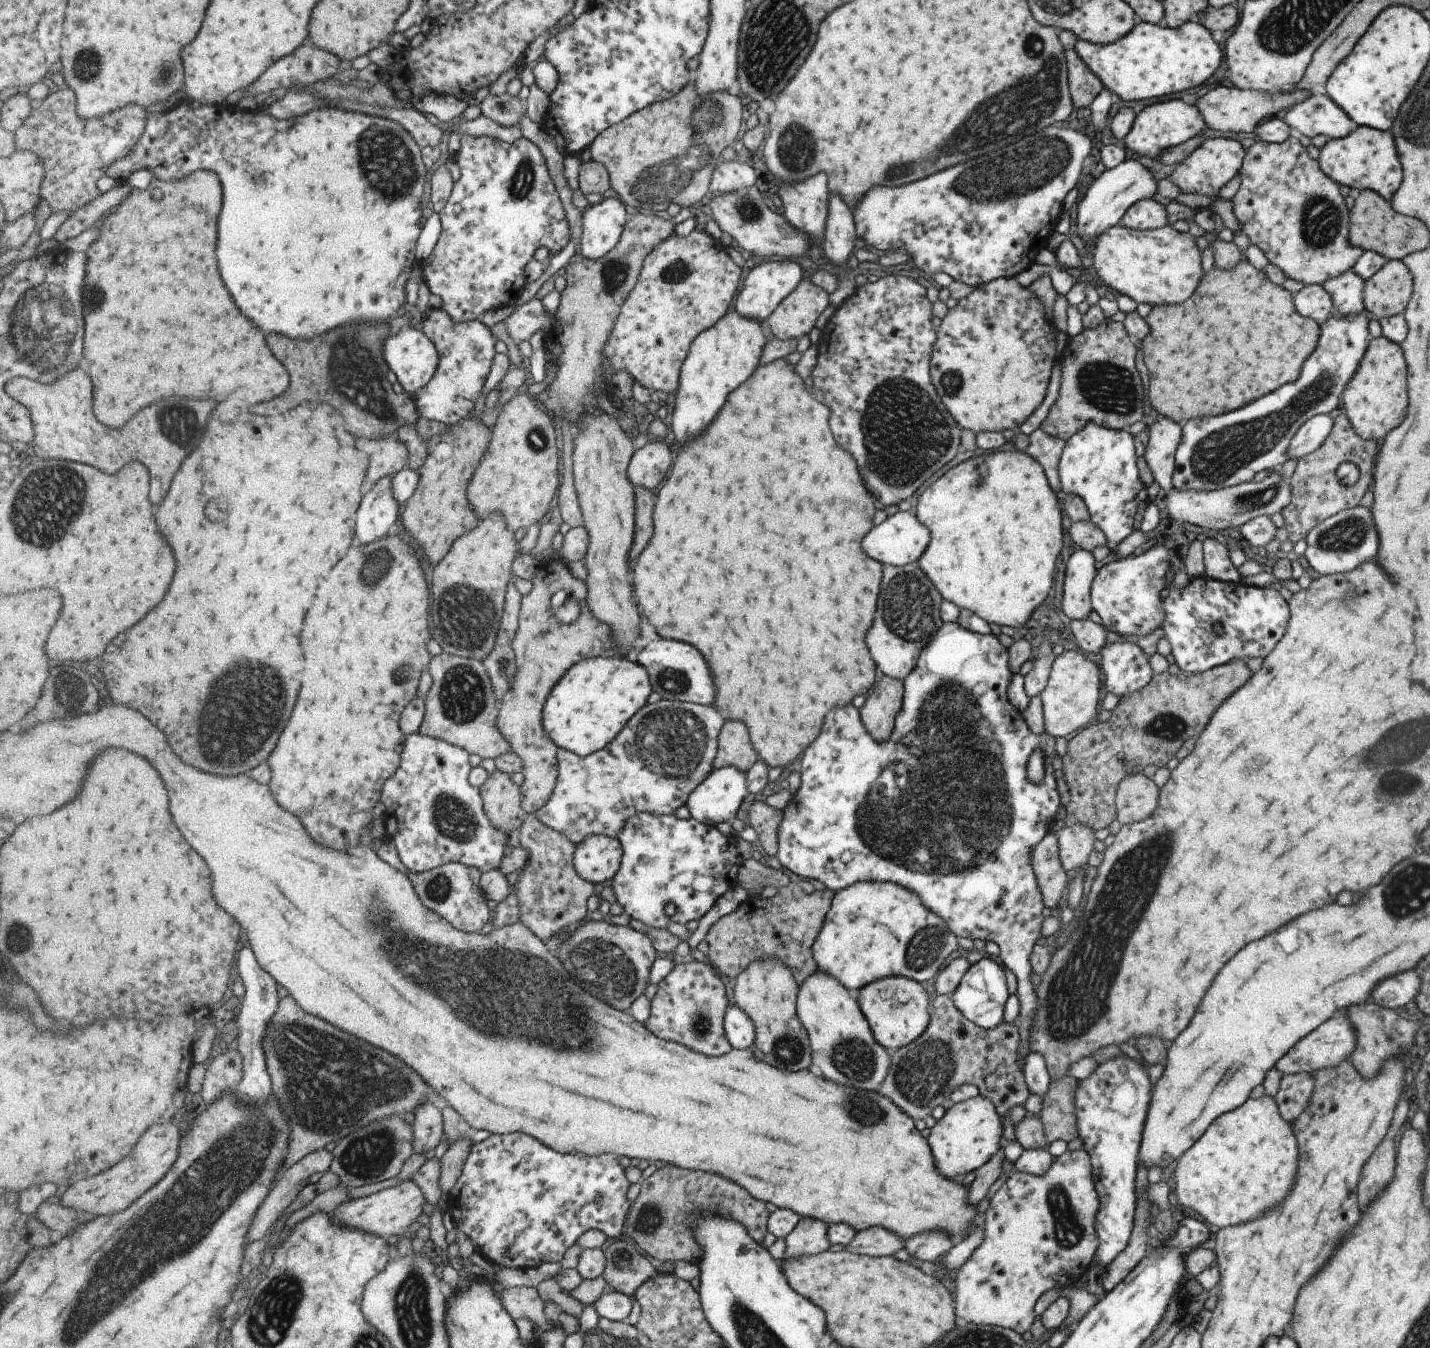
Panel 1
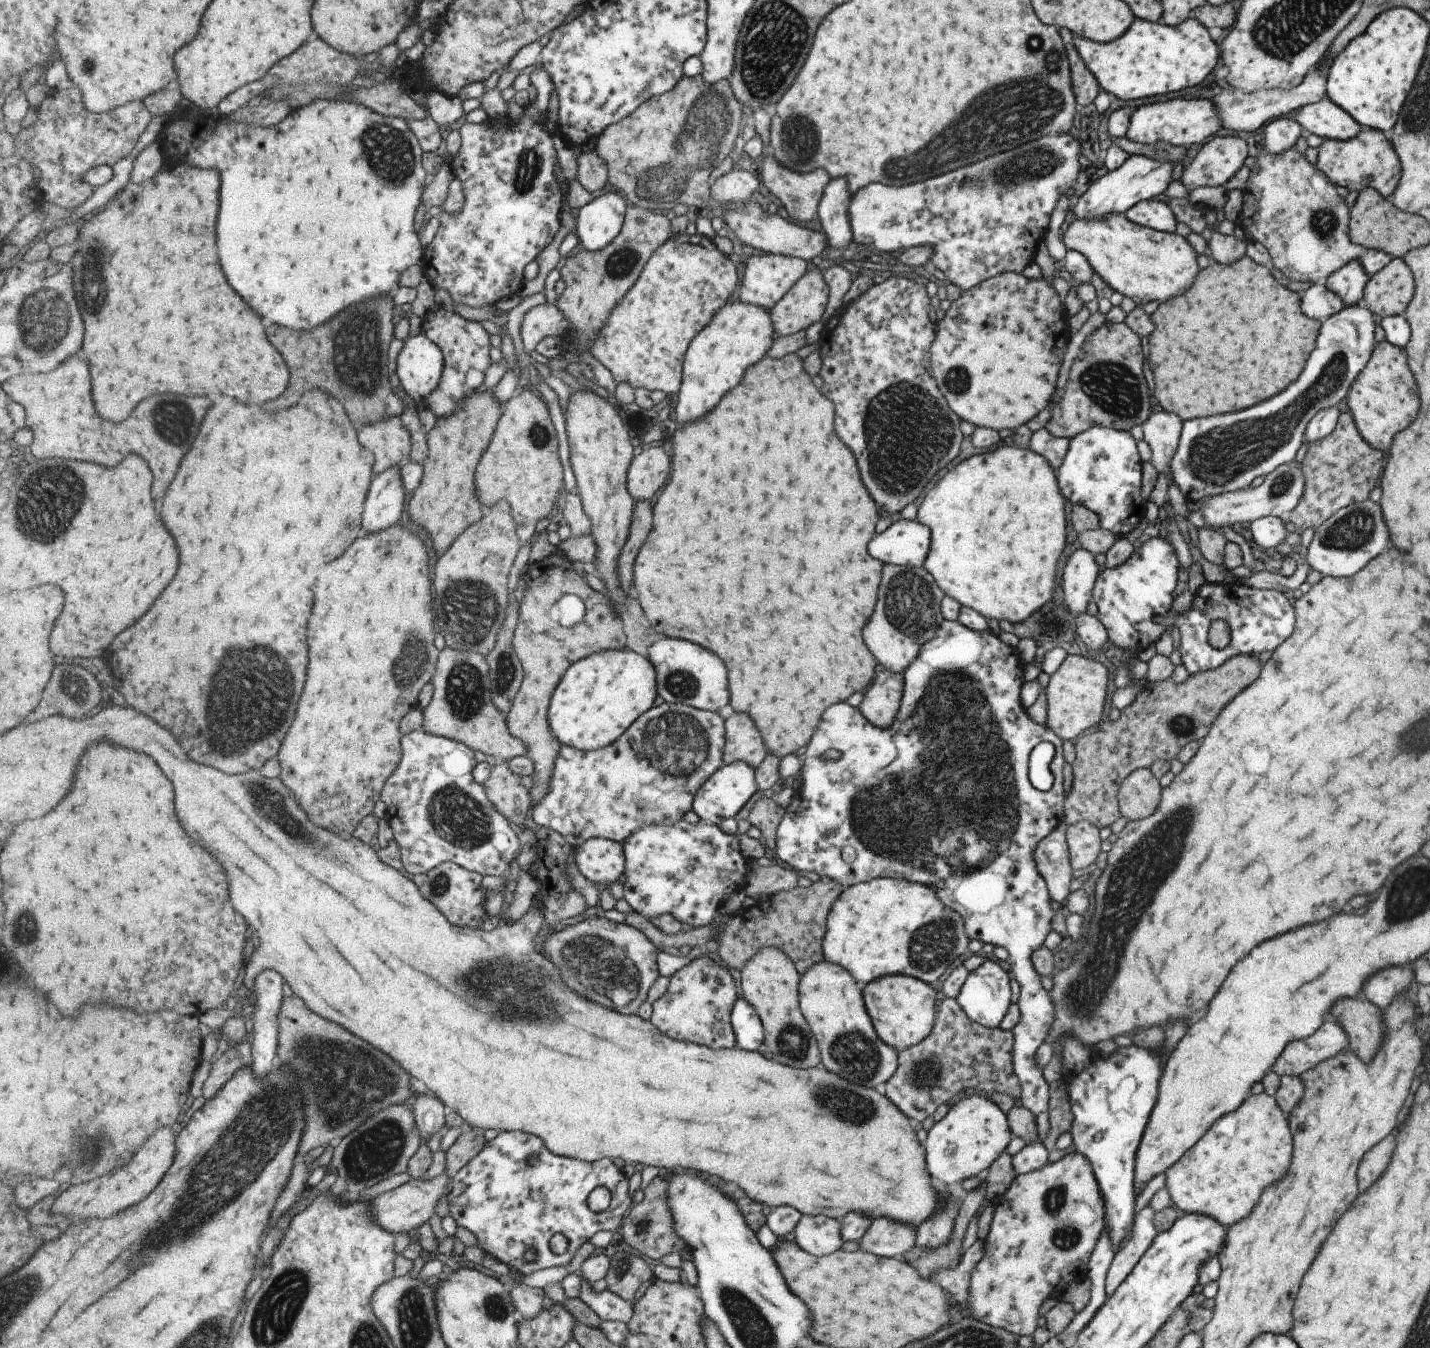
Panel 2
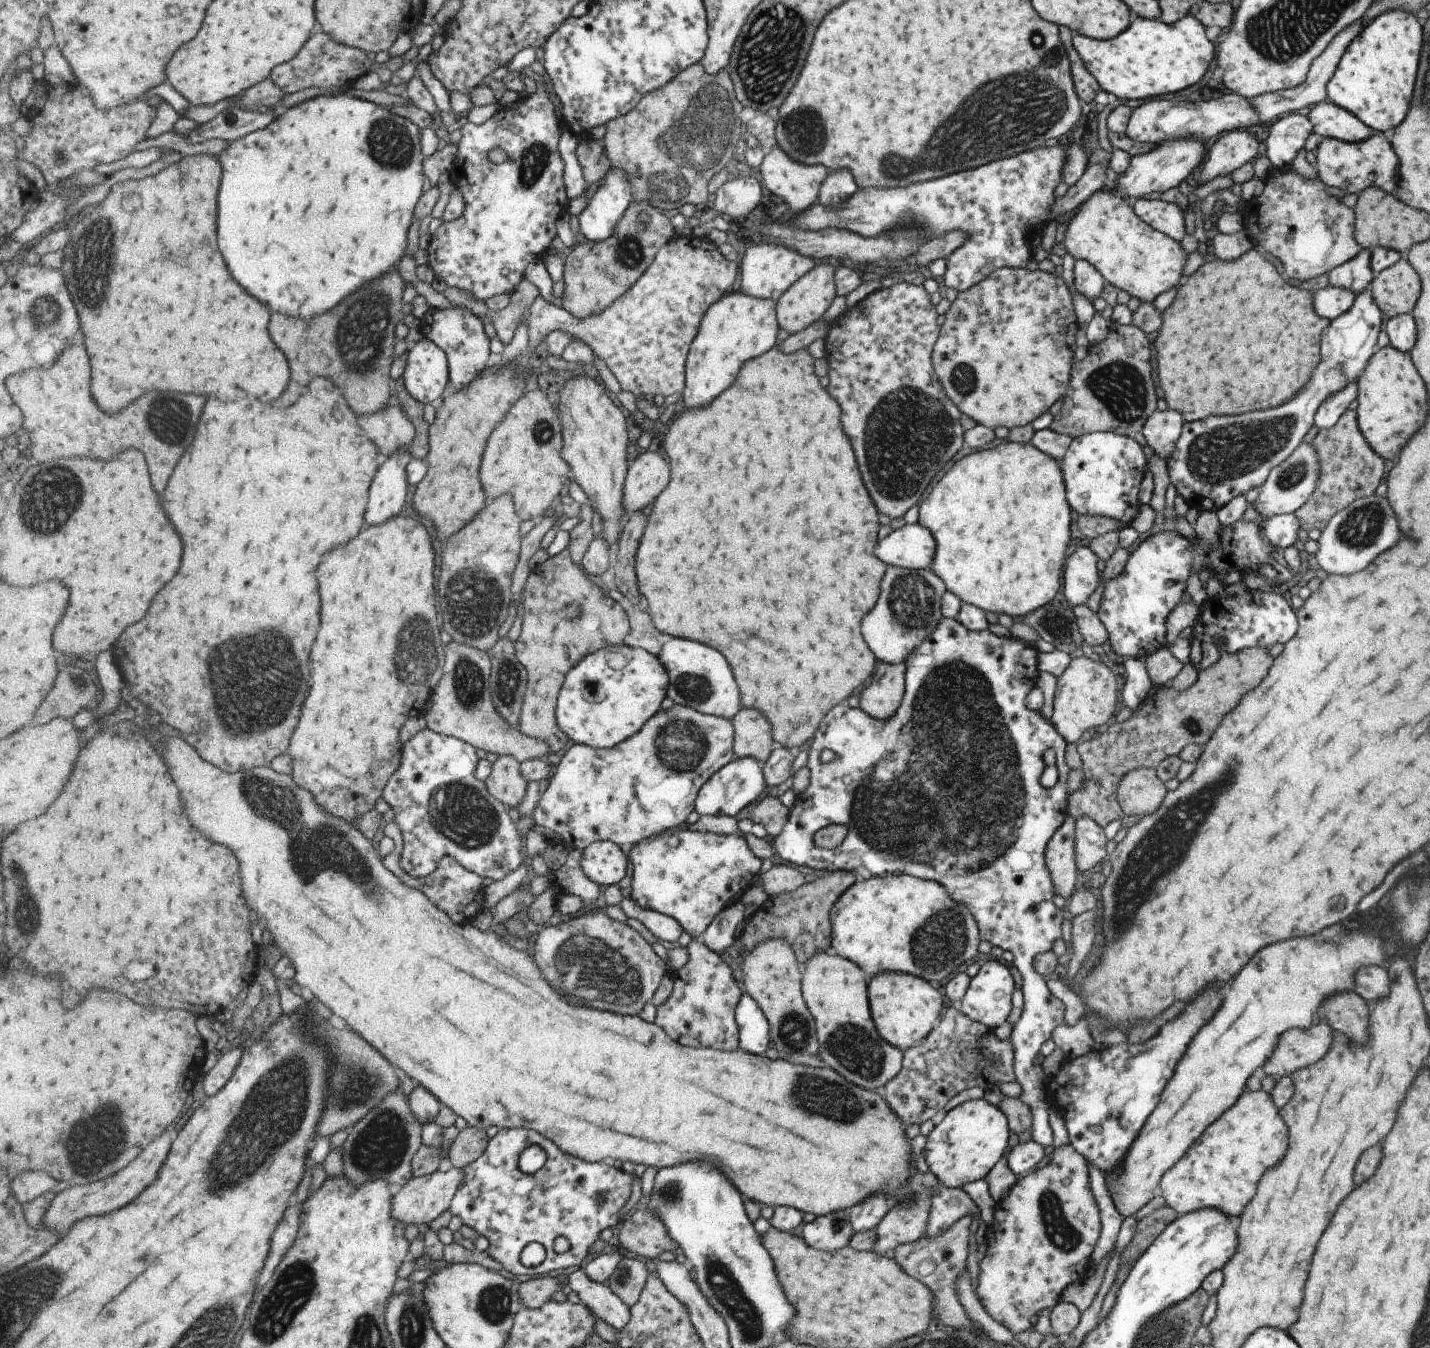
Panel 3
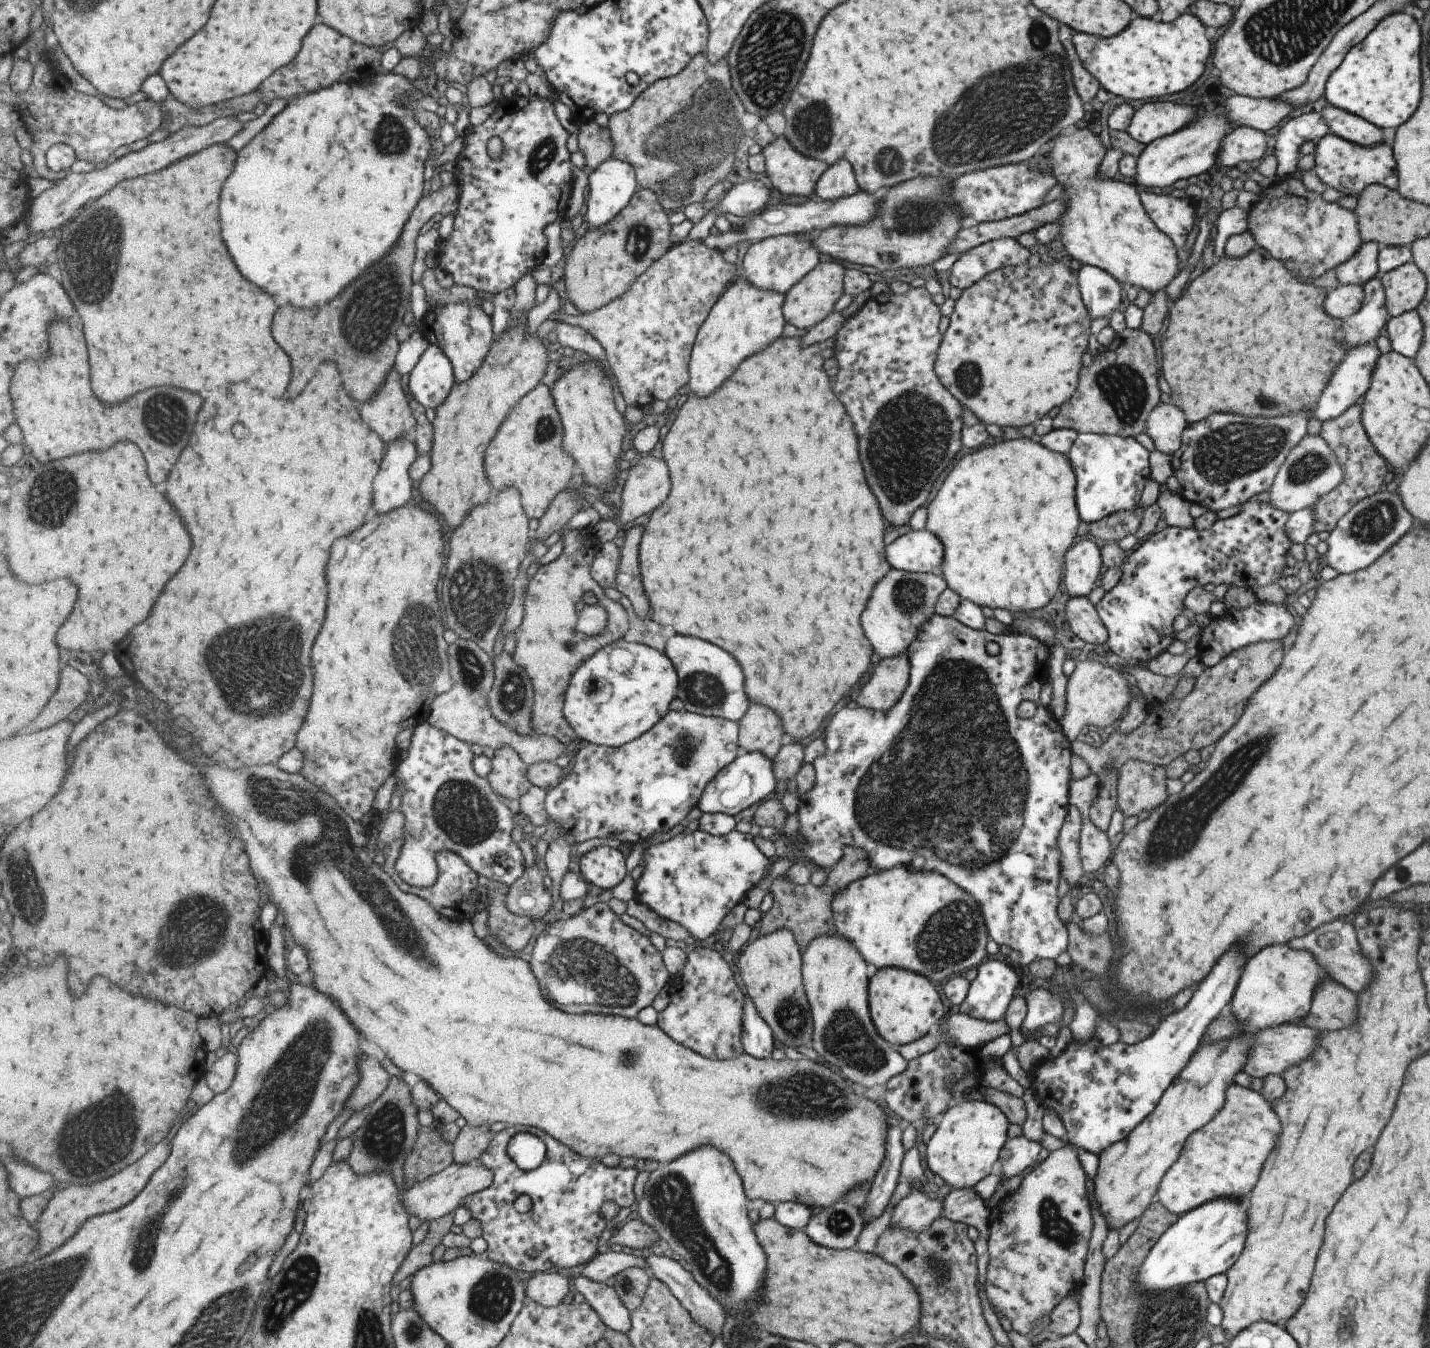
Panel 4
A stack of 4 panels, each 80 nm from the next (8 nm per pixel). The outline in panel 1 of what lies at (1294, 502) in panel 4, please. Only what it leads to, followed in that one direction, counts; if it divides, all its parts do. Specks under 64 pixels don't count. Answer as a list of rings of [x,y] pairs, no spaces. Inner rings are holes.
[[[1276,468],[1275,472],[1271,472],[1259,483],[1250,481],[1211,491],[1171,488],[1169,492],[1157,501],[1153,501],[1152,504],[1158,505],[1163,513],[1167,513],[1167,516],[1177,523],[1184,524],[1186,522],[1203,529],[1227,531],[1228,528],[1237,528],[1257,516],[1268,517],[1271,514],[1279,514],[1289,504],[1289,498],[1291,498],[1289,494],[1291,494],[1289,479],[1281,478],[1281,474]]]

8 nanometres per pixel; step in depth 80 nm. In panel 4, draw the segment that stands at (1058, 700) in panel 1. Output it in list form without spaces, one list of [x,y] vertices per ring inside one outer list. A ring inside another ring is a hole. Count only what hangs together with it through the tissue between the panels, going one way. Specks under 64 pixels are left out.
[[[1084,656],[1075,661],[1073,671],[1066,677],[1065,682],[1065,712],[1057,724],[1063,736],[1069,742],[1076,741],[1080,732],[1089,725],[1095,727],[1114,727],[1123,716],[1132,699],[1129,682],[1123,678],[1122,672],[1114,667],[1109,668],[1105,663],[1086,660]]]

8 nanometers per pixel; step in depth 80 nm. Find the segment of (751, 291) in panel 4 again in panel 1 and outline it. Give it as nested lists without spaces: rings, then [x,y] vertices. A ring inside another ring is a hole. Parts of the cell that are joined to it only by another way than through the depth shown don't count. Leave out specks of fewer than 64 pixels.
[[[735,309],[696,339],[684,364],[680,391],[676,394],[672,413],[671,429],[677,442],[683,444],[707,430],[717,412],[728,403],[729,396],[749,380],[760,364],[766,343],[761,324],[739,316]]]

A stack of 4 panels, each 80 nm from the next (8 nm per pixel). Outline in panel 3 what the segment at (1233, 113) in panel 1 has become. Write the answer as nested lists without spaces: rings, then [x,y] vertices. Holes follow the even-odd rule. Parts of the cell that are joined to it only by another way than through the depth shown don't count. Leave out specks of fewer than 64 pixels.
[[[1357,20],[1349,25],[1345,30],[1341,30],[1331,42],[1324,52],[1321,52],[1320,56],[1317,56],[1313,60],[1313,63],[1309,66],[1309,71],[1307,72],[1305,80],[1301,82],[1295,88],[1281,90],[1278,92],[1269,92],[1268,94],[1261,94],[1260,96],[1253,96],[1253,98],[1247,98],[1247,102],[1253,106],[1253,110],[1257,112],[1259,116],[1259,125],[1264,123],[1273,123],[1278,120],[1283,114],[1288,114],[1289,112],[1295,113],[1295,110],[1302,110],[1302,108],[1313,107],[1315,104],[1322,102],[1326,99],[1325,86],[1329,81],[1329,78],[1333,75],[1335,71],[1335,66],[1337,62],[1341,60],[1345,48],[1349,46],[1349,42],[1364,30],[1363,22]]]

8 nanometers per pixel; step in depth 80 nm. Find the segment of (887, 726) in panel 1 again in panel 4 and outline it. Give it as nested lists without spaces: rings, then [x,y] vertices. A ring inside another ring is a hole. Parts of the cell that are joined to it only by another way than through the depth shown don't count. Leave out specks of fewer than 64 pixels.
[[[905,653],[895,658],[881,658],[857,692],[857,706],[879,712],[889,710],[901,698],[908,675],[909,664]]]

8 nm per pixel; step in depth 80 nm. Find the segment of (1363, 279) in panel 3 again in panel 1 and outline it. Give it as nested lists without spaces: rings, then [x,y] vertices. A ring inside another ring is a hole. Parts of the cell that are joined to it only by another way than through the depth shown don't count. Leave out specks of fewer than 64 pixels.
[[[1351,269],[1326,280],[1321,286],[1331,298],[1330,316],[1357,316],[1365,312],[1362,302],[1364,281]]]

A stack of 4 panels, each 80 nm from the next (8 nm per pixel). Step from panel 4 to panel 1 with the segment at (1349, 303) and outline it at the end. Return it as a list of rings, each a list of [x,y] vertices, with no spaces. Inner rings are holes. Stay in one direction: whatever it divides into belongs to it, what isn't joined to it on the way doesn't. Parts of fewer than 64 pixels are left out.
[[[1320,284],[1303,285],[1291,294],[1291,298],[1297,314],[1313,320],[1319,326],[1325,326],[1332,313],[1331,298]]]

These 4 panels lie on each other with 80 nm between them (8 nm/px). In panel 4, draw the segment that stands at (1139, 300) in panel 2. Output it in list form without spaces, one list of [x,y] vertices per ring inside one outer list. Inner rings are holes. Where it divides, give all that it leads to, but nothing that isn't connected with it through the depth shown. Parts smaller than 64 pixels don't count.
[[[1072,128],[1066,132],[1069,134],[1053,138],[1045,156],[1040,153],[1036,158],[1063,188],[1061,198],[1065,210],[1056,223],[1067,259],[1107,272],[1125,288],[1138,286],[1150,294],[1164,290],[1178,272],[1179,260],[1173,242],[1149,220],[1134,184],[1101,178],[1097,174],[1106,152],[1098,136],[1087,128]]]

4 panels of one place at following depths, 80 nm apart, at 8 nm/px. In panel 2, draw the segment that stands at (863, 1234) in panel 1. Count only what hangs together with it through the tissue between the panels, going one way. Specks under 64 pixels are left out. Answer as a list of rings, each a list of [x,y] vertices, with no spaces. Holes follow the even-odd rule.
[[[889,1218],[873,1220],[871,1228],[859,1240],[857,1250],[879,1257],[893,1257],[903,1254],[913,1247],[915,1242],[915,1226],[893,1222]]]

